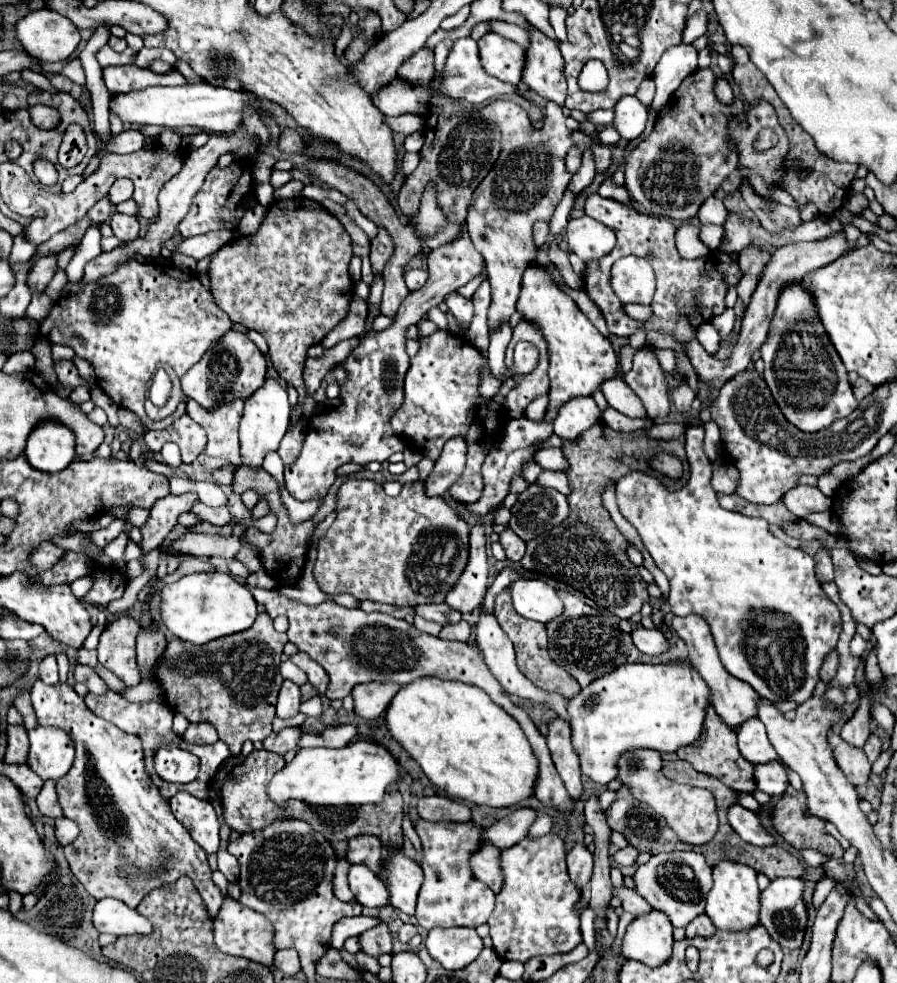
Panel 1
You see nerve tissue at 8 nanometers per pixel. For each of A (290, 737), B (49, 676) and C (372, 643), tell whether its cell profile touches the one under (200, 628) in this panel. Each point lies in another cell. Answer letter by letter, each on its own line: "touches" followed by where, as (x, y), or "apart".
A: apart
B: apart
C: touches (251, 594)

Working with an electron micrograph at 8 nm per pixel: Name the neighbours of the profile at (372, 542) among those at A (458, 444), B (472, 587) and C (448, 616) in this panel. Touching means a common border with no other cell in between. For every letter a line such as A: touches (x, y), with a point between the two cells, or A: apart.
A: touches (427, 494)
B: touches (464, 565)
C: touches (429, 603)

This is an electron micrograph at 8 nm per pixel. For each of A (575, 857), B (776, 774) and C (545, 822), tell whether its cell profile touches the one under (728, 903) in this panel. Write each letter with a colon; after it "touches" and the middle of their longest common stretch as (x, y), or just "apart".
A: apart
B: apart
C: apart

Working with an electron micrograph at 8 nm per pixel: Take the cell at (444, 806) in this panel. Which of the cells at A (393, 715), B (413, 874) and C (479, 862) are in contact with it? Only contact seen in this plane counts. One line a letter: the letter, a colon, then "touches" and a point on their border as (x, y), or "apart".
A: touches (454, 798)
B: apart
C: apart

